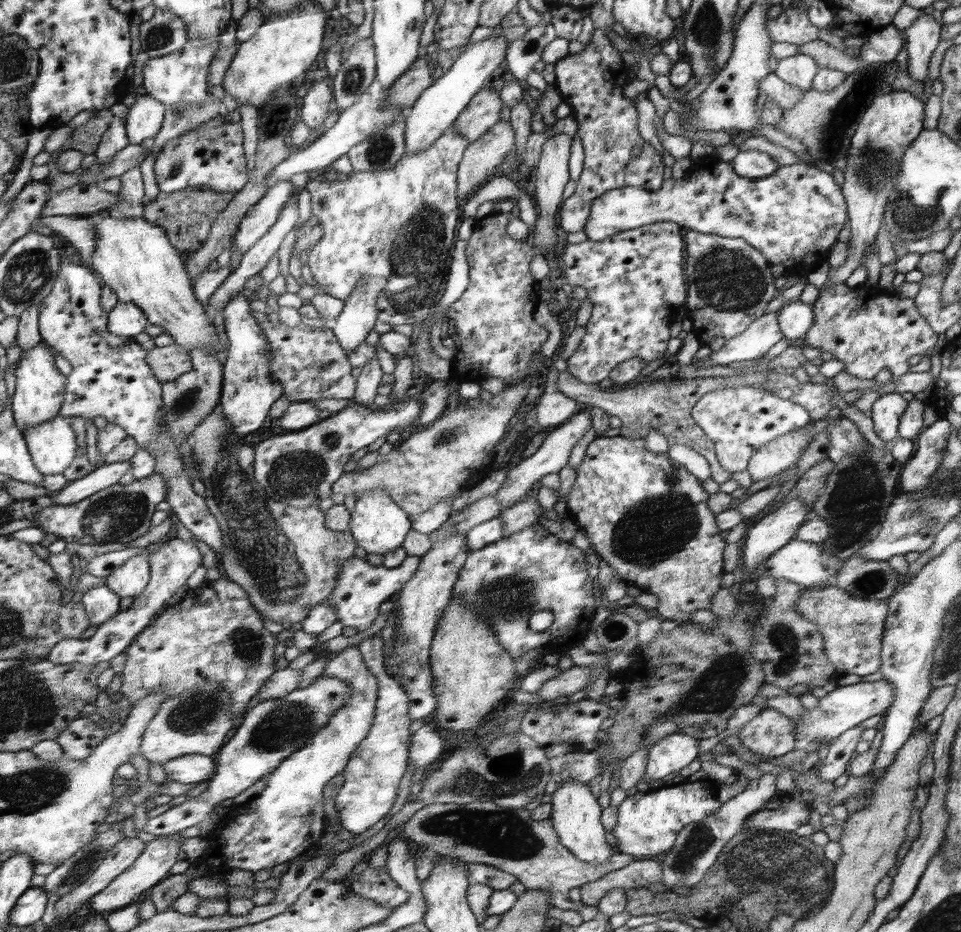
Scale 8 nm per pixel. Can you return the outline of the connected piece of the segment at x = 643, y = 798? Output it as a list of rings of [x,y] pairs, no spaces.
[[[684,782],[684,786],[668,784],[662,790],[651,789],[646,792],[637,792],[628,796],[618,805],[618,822],[614,826],[613,835],[619,844],[619,850],[632,855],[636,860],[660,858],[668,851],[673,850],[677,842],[677,835],[691,823],[704,820],[712,816],[721,808],[720,802],[706,790],[706,782],[702,786]]]

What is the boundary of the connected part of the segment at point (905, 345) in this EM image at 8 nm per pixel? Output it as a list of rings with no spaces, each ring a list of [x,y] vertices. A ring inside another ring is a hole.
[[[845,284],[824,286],[820,289],[818,298],[812,304],[814,312],[814,326],[808,330],[802,346],[818,348],[822,353],[829,352],[833,358],[840,360],[844,364],[844,370],[854,376],[854,378],[868,378],[872,380],[880,370],[887,368],[893,376],[893,380],[905,375],[908,372],[908,358],[914,354],[924,355],[936,345],[938,334],[934,333],[932,326],[921,315],[920,309],[914,304],[914,299],[888,296],[888,294],[878,294],[872,300],[856,304],[854,294],[862,294],[862,286],[850,288]]]

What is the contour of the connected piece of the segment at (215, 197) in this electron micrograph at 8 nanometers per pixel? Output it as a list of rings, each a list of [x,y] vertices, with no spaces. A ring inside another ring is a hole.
[[[186,188],[184,191],[174,192],[172,195],[161,193],[156,198],[145,196],[144,218],[151,224],[163,227],[168,233],[169,241],[178,250],[188,253],[194,252],[203,246],[202,240],[209,236],[209,230],[220,212],[226,209],[232,193],[218,193],[208,188]]]

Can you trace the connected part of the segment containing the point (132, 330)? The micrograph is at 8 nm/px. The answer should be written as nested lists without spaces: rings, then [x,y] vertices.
[[[118,301],[108,314],[109,332],[115,336],[136,337],[149,323],[144,311],[132,302]]]

